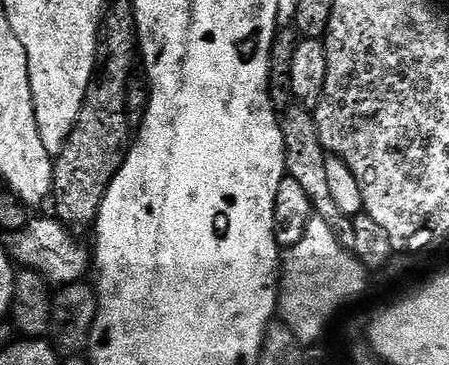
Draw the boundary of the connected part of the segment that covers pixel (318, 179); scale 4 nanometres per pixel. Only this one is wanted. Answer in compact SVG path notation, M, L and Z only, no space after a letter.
M294 104L281 115L280 121L282 123L282 135L284 136L287 175L304 187L304 192L308 192L308 200L312 200L314 205L315 215L322 218L324 224L328 224L328 228L332 228L336 240L340 240L340 244L345 250L352 252L356 248L354 220L344 216L344 212L340 212L340 208L335 204L331 195L327 179L328 164L326 159L328 155L325 148L320 144L320 132L316 132L316 120L313 113Z

